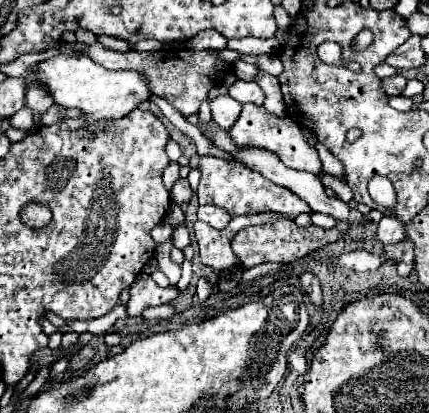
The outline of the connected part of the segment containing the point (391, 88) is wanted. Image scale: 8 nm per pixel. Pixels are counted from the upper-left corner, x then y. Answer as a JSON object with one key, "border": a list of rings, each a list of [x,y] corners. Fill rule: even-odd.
{"border":[[[394,75],[391,77],[383,78],[383,88],[387,92],[388,96],[397,96],[401,95],[406,84],[407,79],[402,75]]]}

